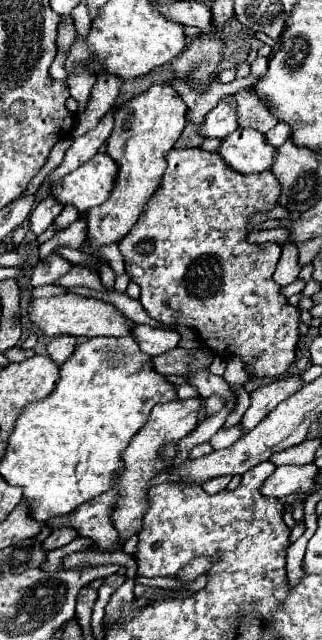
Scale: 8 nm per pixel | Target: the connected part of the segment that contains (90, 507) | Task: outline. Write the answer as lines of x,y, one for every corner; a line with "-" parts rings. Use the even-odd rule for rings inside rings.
106,491
98,495
92,501
82,503
74,513
66,517
52,517
50,521
44,521
44,527
58,529
58,527
70,527
76,529
80,537
90,537
94,545
100,551
112,551
120,547
118,531
110,523
110,515
114,509
114,491

